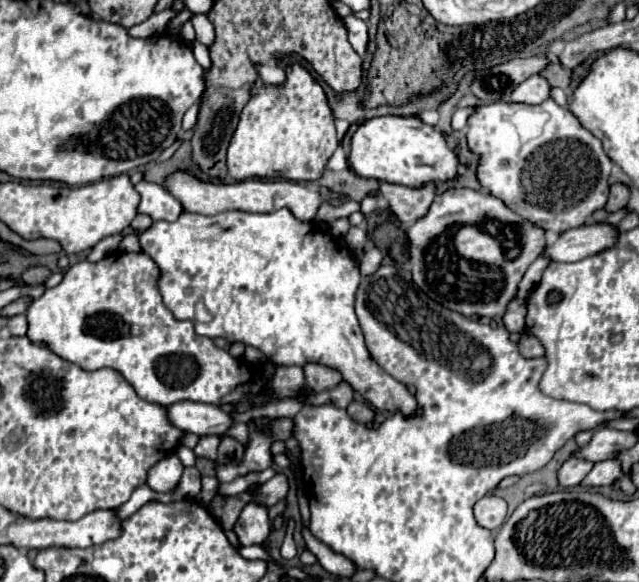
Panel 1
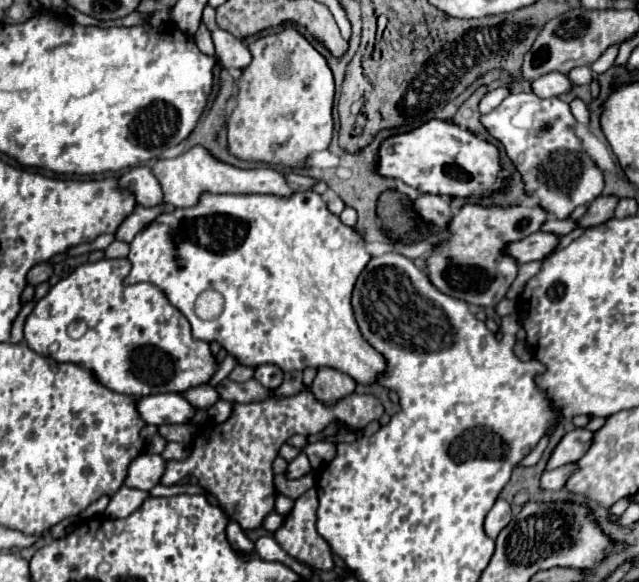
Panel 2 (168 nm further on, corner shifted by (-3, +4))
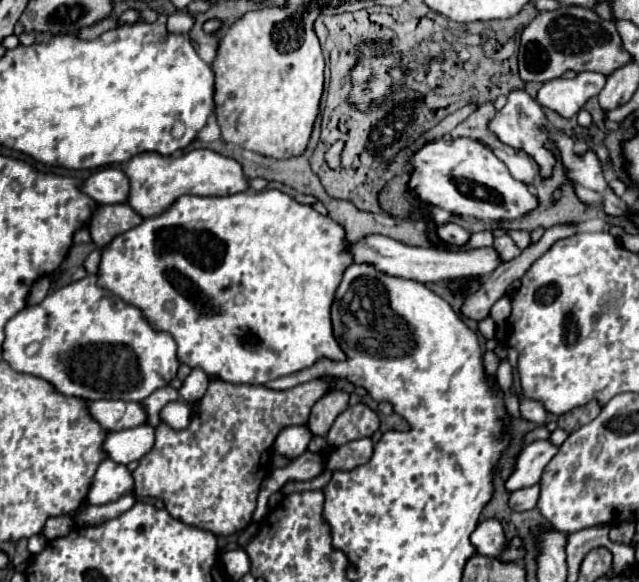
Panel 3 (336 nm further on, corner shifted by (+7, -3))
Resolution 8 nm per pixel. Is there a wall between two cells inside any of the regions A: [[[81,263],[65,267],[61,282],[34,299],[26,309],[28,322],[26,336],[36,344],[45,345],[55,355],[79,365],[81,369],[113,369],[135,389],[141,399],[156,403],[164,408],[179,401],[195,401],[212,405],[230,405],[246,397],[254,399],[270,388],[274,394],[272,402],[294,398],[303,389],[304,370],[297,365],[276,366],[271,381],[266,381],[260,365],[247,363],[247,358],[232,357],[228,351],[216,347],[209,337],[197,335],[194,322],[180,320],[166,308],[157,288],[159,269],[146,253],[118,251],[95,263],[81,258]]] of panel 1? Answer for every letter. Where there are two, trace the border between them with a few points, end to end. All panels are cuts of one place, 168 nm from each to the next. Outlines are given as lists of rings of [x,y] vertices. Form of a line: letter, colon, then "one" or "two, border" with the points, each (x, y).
A: one

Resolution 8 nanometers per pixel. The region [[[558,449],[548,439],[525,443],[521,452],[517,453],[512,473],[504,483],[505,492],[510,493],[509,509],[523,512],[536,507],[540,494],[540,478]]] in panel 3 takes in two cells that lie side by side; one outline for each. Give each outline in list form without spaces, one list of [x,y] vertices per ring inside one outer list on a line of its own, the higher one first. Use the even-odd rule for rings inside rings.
[[[548,439],[525,443],[521,452],[517,453],[512,473],[505,480],[505,492],[511,493],[539,484],[544,468],[558,453],[558,449],[559,447],[550,443]]]
[[[540,485],[528,486],[515,492],[511,492],[508,497],[508,506],[512,511],[523,512],[533,510],[536,507],[540,494]]]

